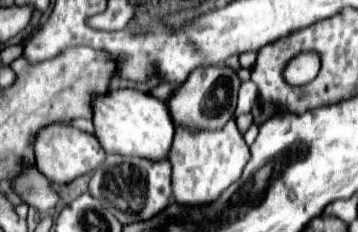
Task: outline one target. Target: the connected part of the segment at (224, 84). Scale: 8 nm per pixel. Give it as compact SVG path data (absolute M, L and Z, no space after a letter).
M225 63L193 69L187 81L183 83L183 87L179 85L173 97L167 101L173 123L175 125L191 123L191 127L207 127L207 129L223 127L223 123L227 123L227 119L231 119L235 113L239 87L241 87L241 79L237 71Z

